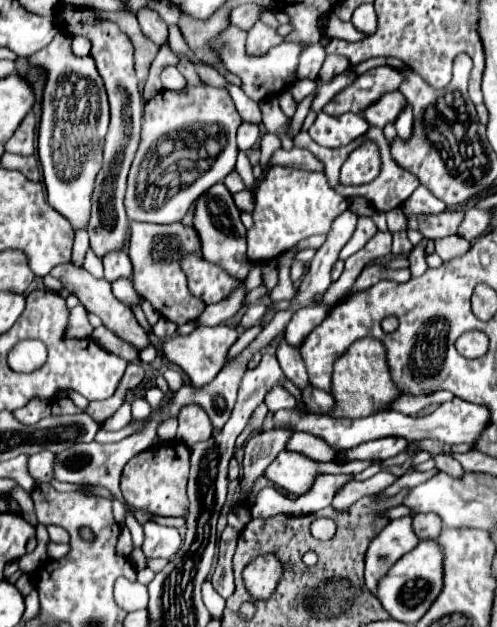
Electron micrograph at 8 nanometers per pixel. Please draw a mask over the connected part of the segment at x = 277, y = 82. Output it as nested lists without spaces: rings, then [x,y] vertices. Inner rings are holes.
[[[228,27],[226,33],[214,43],[216,49],[220,49],[220,57],[222,61],[226,63],[226,69],[230,73],[234,73],[236,77],[242,79],[242,89],[244,93],[254,99],[254,101],[260,101],[264,97],[270,97],[270,95],[278,95],[280,91],[284,91],[292,81],[294,81],[294,69],[298,67],[298,45],[294,43],[282,43],[274,49],[270,49],[266,55],[262,57],[250,57],[246,55],[244,51],[244,41],[246,41],[246,31],[240,31],[236,27]]]

